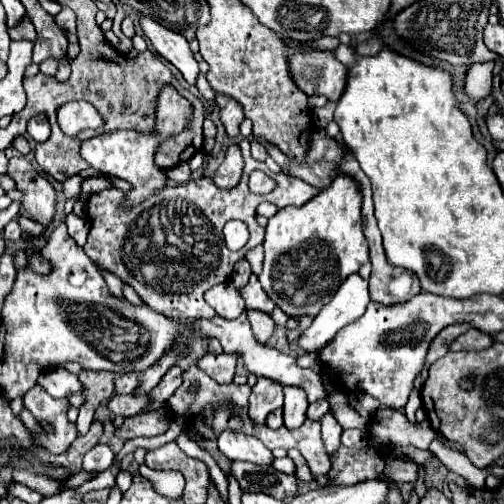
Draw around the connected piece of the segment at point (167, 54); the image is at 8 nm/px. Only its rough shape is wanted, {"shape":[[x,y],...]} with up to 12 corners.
{"shape":[[140,15],[152,47],[190,85],[198,75],[188,41]]}

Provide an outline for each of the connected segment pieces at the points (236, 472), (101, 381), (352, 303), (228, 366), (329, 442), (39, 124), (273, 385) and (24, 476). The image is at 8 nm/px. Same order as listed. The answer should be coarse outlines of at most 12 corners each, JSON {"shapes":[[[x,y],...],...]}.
{"shapes":[[[236,461],[232,475],[242,489],[282,501],[298,491],[294,475],[270,465]],[[82,369],[78,381],[84,403],[76,421],[80,435],[90,429],[94,411],[112,397],[106,371]],[[348,277],[300,333],[296,345],[318,353],[370,303],[368,283]],[[204,355],[202,371],[218,383],[230,383],[236,357]],[[328,413],[322,423],[326,451],[340,447],[342,427]],[[44,113],[28,121],[28,133],[36,143],[50,137],[50,123]],[[260,377],[252,387],[248,417],[264,425],[282,407],[282,385]],[[16,471],[14,481],[54,495],[60,491],[60,483],[44,475],[28,471]]]}

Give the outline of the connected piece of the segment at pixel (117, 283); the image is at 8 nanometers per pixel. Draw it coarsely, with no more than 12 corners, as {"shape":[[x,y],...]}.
{"shape":[[104,273],[102,277],[114,297],[124,297],[124,283],[112,273]]}

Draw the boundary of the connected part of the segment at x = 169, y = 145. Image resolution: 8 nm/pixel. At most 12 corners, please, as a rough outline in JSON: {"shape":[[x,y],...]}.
{"shape":[[192,91],[194,105],[190,129],[164,141],[156,153],[156,165],[170,169],[202,151],[204,103]]}

